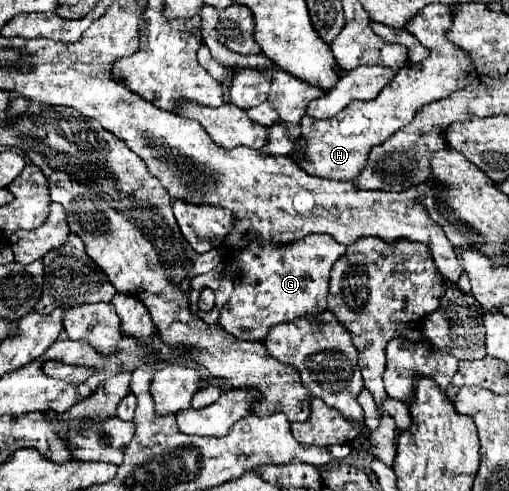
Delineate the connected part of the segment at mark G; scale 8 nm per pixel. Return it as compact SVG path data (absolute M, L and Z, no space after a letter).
M311 234L293 244L255 240L233 256L233 294L221 308L219 324L239 340L263 340L271 326L291 322L327 308L327 286L331 266L346 252L329 234Z

